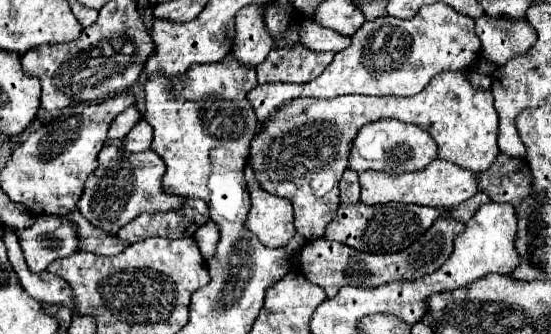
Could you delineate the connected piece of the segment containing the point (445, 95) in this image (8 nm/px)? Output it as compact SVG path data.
M461 71L439 73L413 97L367 97L341 95L337 99L295 99L281 105L251 139L247 165L257 175L263 191L291 201L295 209L295 229L307 241L321 239L325 227L339 209L339 181L349 163L353 137L367 123L379 119L399 119L425 129L437 143L437 157L463 169L481 173L495 161L499 117L489 91L477 91Z

